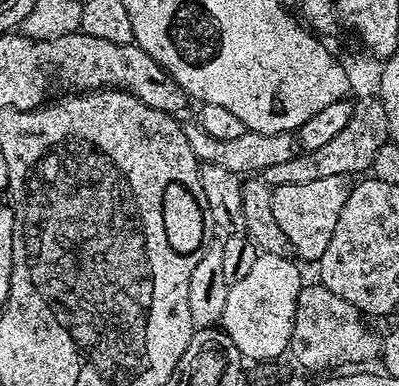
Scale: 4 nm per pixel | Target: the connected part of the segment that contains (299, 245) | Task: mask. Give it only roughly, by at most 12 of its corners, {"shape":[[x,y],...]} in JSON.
{"shape":[[346,176],[272,187],[292,253],[327,252],[351,189]]}

